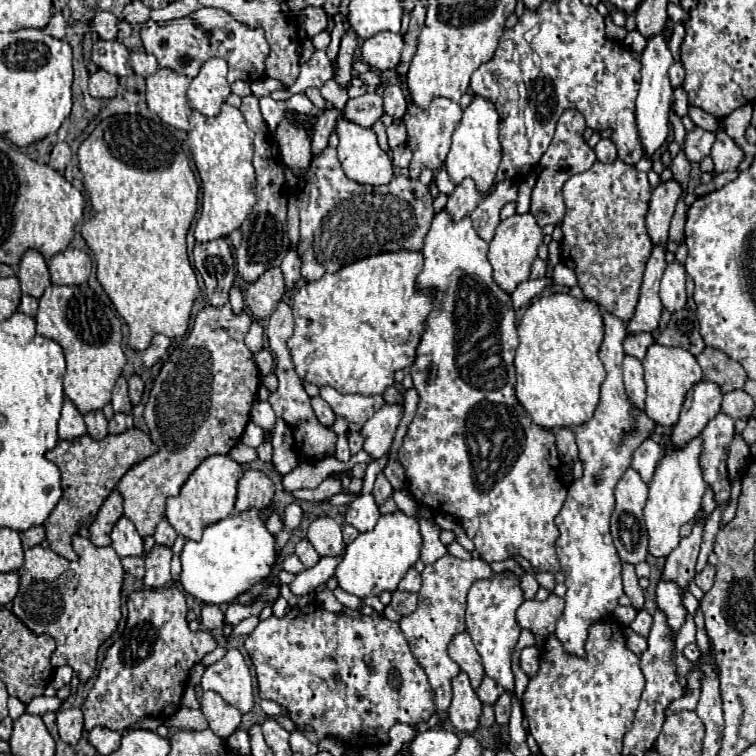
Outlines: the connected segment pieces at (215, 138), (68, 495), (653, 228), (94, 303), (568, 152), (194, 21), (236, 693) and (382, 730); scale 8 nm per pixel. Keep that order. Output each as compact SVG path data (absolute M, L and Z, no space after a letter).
M222 104L222 110L214 118L206 118L200 112L190 116L192 130L188 132L188 146L192 160L202 180L202 214L194 228L196 242L210 242L216 238L226 238L230 232L240 228L248 212L256 204L254 184L256 174L252 166L252 132L244 122L238 108Z
M130 428L122 434L108 434L102 440L92 440L88 434L74 438L74 440L62 440L58 446L50 452L46 452L46 458L54 462L62 472L62 498L58 506L52 510L48 520L44 522L46 538L50 542L50 548L60 554L62 558L76 560L76 552L72 550L72 536L86 524L90 524L102 502L112 494L118 480L138 462L158 452L158 446L150 440L148 434L144 434L138 428Z
M672 178L668 182L660 182L650 200L650 210L646 216L646 228L654 244L666 246L668 242L668 226L674 214L674 206L682 194L682 186Z
M88 284L48 286L40 298L36 314L36 332L58 342L66 356L64 394L74 402L80 414L102 410L110 402L110 392L126 366L122 352L120 320L112 306L104 306Z
M566 110L558 118L558 122L556 122L554 138L552 138L548 150L542 154L542 158L538 162L542 166L542 170L540 170L538 180L536 180L536 186L532 190L530 212L536 216L536 220L538 220L540 226L560 224L562 222L564 212L566 212L564 200L562 200L562 186L564 186L564 182L570 176L588 170L594 164L594 160L596 160L594 150L584 140L584 130L586 130L586 120L584 120L584 116L578 110Z
M202 8L184 16L180 20L172 20L168 24L156 24L148 20L140 28L144 50L156 56L162 68L170 68L182 76L194 78L202 64L214 56L224 58L228 62L228 82L244 80L254 82L264 76L264 60L268 56L268 42L264 38L264 30L248 28L234 20L228 12L220 8Z
M230 648L220 662L206 668L200 686L202 690L218 692L242 714L250 712L250 708L254 706L252 676L244 662L244 656L236 648Z
M310 602L302 608L292 608L282 618L270 616L260 622L246 638L244 648L258 672L260 698L284 706L286 716L296 724L298 732L314 744L332 736L356 748L384 746L390 740L388 730L396 722L426 722L434 714L434 692L422 666L412 656L398 622L392 622L382 614L352 618L342 612L326 612L316 602Z

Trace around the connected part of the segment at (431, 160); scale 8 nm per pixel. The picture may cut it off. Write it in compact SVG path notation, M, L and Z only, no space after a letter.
M434 98L428 110L422 110L414 104L408 106L402 122L408 130L406 144L412 148L412 154L414 154L412 162L408 166L408 174L412 180L418 180L418 176L424 168L430 168L432 172L436 172L444 166L446 154L450 150L450 138L452 138L452 132L456 130L456 126L460 124L460 118L462 118L462 108L448 98Z

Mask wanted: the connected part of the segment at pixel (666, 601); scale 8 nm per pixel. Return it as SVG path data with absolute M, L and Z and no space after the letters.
M658 580L656 602L658 602L658 608L666 614L666 624L670 628L670 636L674 640L676 634L680 632L680 626L684 624L686 614L688 614L682 604L682 588L676 586L676 582Z

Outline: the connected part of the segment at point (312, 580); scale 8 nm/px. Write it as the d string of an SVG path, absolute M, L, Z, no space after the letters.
M326 556L326 558L320 558L320 562L314 566L314 568L308 568L300 574L294 576L292 584L290 584L290 590L298 596L304 596L304 594L310 594L314 592L316 588L320 588L324 582L328 582L328 578L332 578L334 574L334 568L338 566L342 556Z

